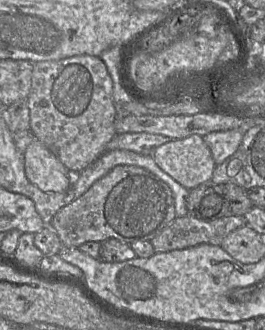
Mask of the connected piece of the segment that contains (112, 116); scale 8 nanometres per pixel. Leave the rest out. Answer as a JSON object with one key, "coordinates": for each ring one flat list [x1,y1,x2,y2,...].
{"coordinates":[[76,55,34,63,27,101,30,131,72,174,79,174,92,165,117,134,113,80,97,56]]}

